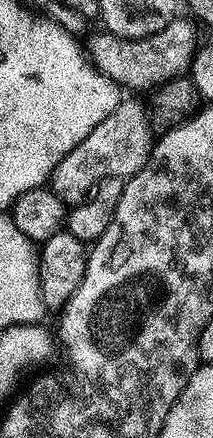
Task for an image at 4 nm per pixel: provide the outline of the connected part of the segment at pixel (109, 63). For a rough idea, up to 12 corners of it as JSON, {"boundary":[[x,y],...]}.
{"boundary":[[181,16],[146,38],[108,32],[83,42],[88,61],[126,91],[151,92],[190,69]]}

